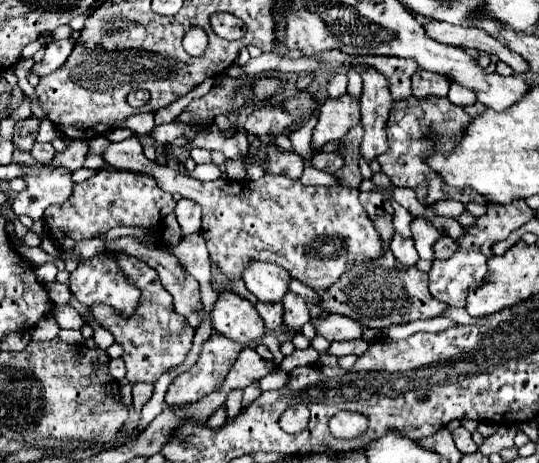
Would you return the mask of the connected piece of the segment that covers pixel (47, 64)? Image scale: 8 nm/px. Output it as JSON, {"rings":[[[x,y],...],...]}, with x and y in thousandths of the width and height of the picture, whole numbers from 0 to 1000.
{"rings":[[[134,80],[115,84],[115,89],[96,89],[96,93],[85,102],[85,123],[82,123],[74,136],[67,136],[67,140],[59,145],[59,153],[78,166],[78,162],[89,162],[89,158],[111,149],[111,145],[119,140],[119,132],[126,127],[126,119],[134,114],[137,93],[141,93],[141,89],[137,89]]]}

